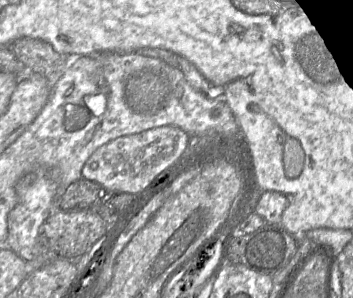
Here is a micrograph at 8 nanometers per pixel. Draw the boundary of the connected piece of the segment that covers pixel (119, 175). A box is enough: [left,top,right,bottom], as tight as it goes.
[81,126,189,197]

